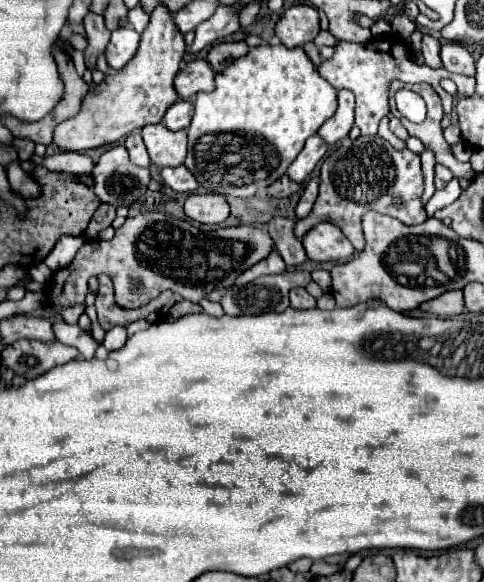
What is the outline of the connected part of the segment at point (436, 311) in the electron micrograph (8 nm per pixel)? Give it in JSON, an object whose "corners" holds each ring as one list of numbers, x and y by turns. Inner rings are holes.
{"corners":[[450,290,444,292,442,296,428,300,420,306,422,312,428,316,438,316,438,318,454,318,464,312,464,300,462,300,462,290]]}

